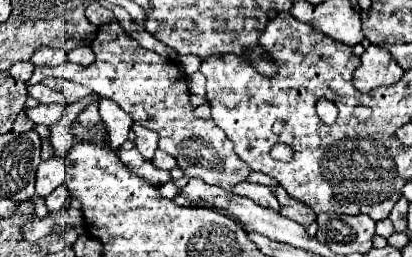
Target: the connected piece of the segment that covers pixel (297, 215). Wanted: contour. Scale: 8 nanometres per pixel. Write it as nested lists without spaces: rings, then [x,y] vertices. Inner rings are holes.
[[[279,186],[277,190],[273,190],[273,192],[277,194],[277,200],[279,200],[279,204],[281,204],[281,214],[283,214],[283,216],[287,216],[289,220],[295,220],[295,222],[299,222],[299,224],[303,224],[303,226],[309,226],[311,222],[315,222],[317,214],[311,212],[309,206],[305,206],[303,202],[293,200],[291,196],[287,196],[287,192],[285,192],[281,186]]]

